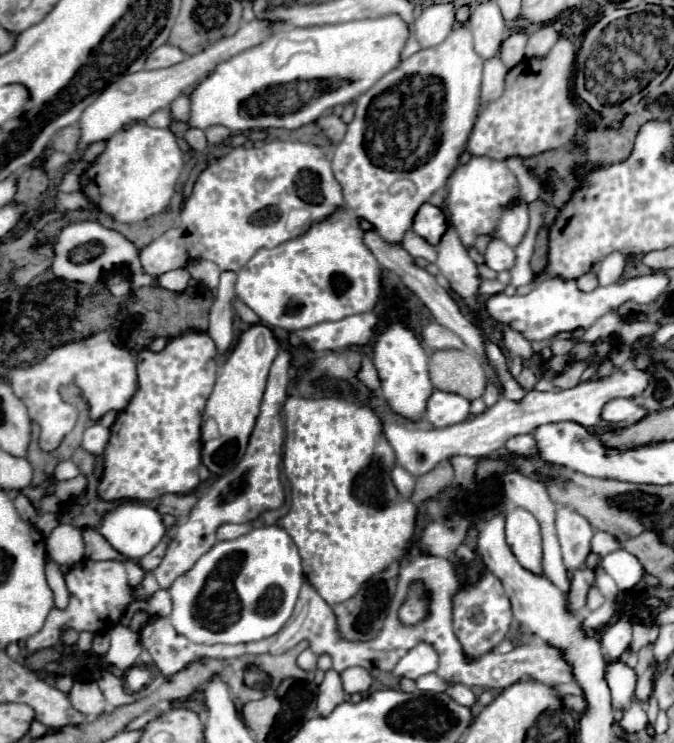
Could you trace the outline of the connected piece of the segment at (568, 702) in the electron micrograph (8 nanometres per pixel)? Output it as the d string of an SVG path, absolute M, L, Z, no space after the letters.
M560 695L562 703L570 709L574 709L576 713L582 713L584 711L584 699L580 695Z

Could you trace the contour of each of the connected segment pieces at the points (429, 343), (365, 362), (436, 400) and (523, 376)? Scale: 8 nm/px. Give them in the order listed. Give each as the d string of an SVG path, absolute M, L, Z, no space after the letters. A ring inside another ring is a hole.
M430 323L422 329L422 343L426 349L440 351L440 349L466 349L466 345L452 333L450 329L444 329L438 323Z
M362 357L362 363L360 363L360 371L358 371L358 379L370 389L370 391L376 391L380 387L380 379L378 379L378 373L376 373L376 367L372 363L370 357Z
M434 391L428 399L428 407L424 419L432 427L448 427L468 419L470 415L470 401L456 395L456 393L440 393Z
M524 369L520 375L518 375L518 385L524 389L524 391L532 391L534 389L534 385L536 385L536 381L538 381L538 377L530 371L530 369Z

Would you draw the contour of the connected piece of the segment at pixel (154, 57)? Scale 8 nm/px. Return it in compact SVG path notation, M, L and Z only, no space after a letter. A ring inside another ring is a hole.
M162 45L160 49L154 49L154 51L148 55L144 69L170 67L170 65L180 63L184 57L186 57L186 55L184 55L180 49L176 49L176 47L172 47L172 45Z

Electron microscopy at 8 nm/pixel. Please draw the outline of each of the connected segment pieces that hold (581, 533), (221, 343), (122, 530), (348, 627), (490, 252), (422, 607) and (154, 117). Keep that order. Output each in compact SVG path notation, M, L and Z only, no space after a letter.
M562 507L556 513L556 531L562 547L564 567L568 571L580 569L580 565L590 555L590 541L592 541L592 525L570 507Z
M222 273L220 285L216 289L216 301L210 309L210 327L208 335L216 343L218 353L228 353L232 345L232 297L234 297L234 283L236 283L236 273Z
M124 503L116 511L112 511L104 517L100 533L124 557L140 559L162 541L162 537L166 535L166 527L162 523L162 515L156 509L152 509L148 505L138 505L138 503Z
M392 563L384 573L378 573L370 581L362 585L362 589L348 601L334 605L334 615L336 615L336 625L338 633L346 641L372 641L384 623L384 617L388 613L388 603L396 593L396 581L398 581L398 563Z
M492 237L486 251L484 251L484 263L492 271L512 269L512 265L514 265L514 249L510 245L506 245L502 239Z
M414 583L410 587L410 595L408 595L406 603L400 607L400 621L406 625L422 621L426 617L426 605L428 605L428 601L422 597L422 585Z
M156 111L156 113L152 113L144 123L146 123L148 127L170 127L172 117L170 117L168 111Z

